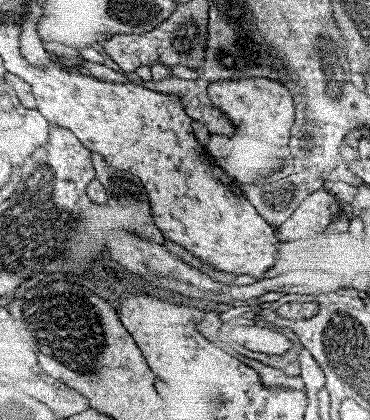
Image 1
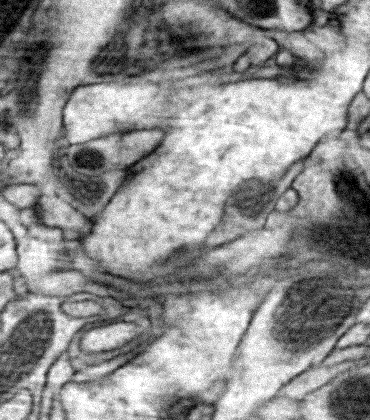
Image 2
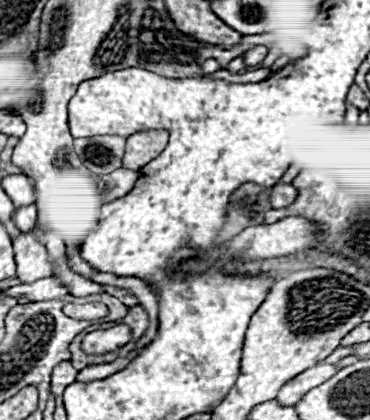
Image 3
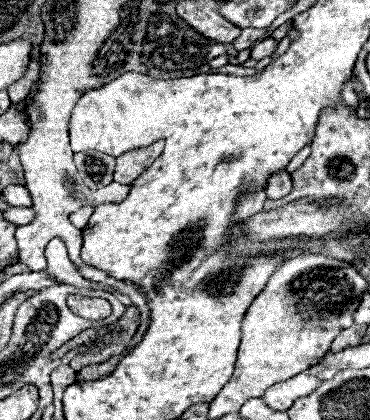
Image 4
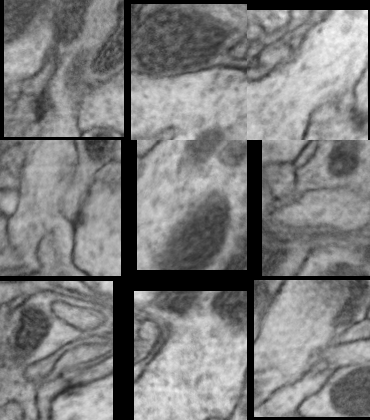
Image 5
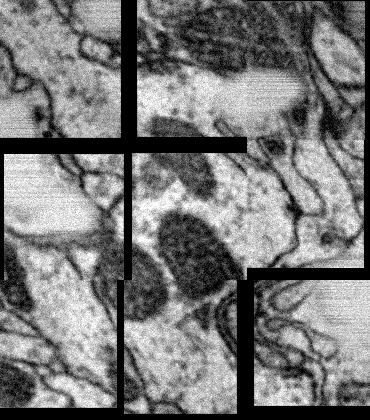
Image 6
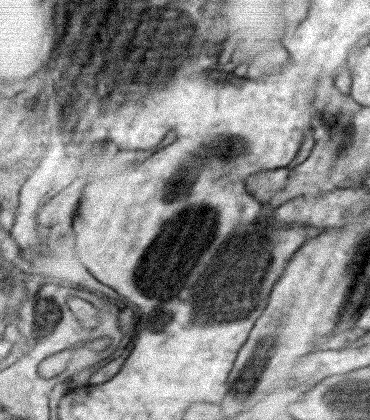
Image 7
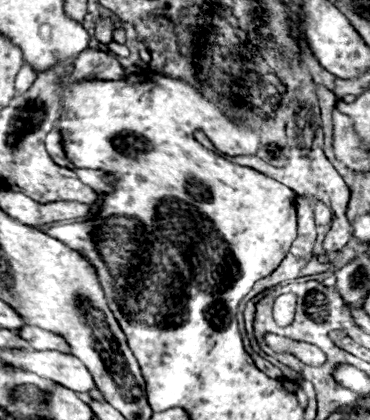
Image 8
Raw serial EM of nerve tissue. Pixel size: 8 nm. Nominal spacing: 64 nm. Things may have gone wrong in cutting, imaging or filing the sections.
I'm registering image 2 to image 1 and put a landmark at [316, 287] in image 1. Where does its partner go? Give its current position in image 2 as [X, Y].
[62, 288]

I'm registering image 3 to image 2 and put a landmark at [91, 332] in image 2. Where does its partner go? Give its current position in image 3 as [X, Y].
[91, 334]

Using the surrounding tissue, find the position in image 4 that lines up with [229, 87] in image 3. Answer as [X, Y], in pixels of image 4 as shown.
[233, 83]

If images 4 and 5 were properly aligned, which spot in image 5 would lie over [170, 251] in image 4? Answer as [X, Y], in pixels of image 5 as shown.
[187, 247]

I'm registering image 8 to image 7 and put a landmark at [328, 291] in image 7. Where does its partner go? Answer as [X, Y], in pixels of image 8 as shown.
[40, 288]

